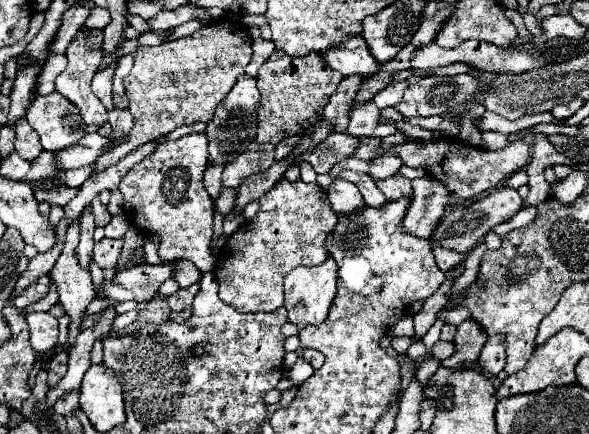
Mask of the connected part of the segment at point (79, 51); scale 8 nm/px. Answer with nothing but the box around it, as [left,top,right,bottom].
[56,30,108,132]

